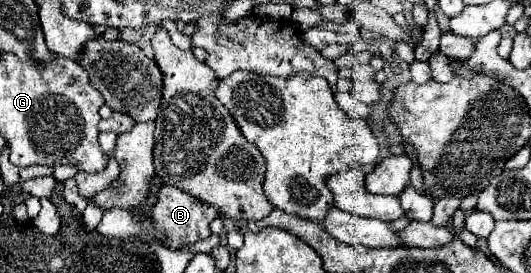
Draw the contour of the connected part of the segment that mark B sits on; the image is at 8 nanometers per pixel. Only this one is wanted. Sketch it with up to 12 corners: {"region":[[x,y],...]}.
{"region":[[161,185],[151,215],[175,249],[207,239],[219,211]]}

